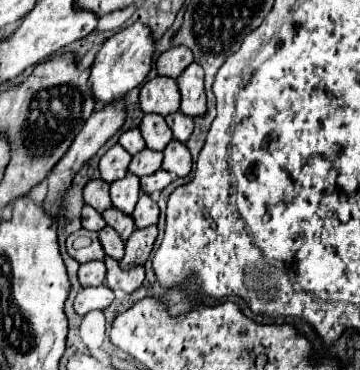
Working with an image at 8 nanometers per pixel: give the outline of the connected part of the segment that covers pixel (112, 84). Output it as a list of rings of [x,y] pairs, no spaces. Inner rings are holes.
[[[139,21],[115,33],[111,39],[107,39],[103,49],[97,53],[95,63],[91,65],[91,77],[89,77],[97,105],[107,105],[115,99],[121,99],[129,89],[141,85],[151,69],[153,53],[155,53],[155,39],[151,35],[151,29]]]

